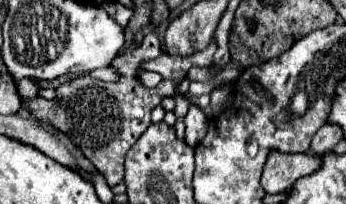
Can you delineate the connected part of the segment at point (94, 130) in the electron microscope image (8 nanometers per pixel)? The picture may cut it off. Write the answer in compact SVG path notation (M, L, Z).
M147 34L141 44L131 44L127 50L117 56L111 68L119 74L117 82L103 82L91 76L75 78L67 84L61 84L55 92L55 100L45 100L41 96L23 98L23 106L31 112L33 118L49 122L53 128L61 130L71 138L71 142L93 162L93 166L105 176L109 186L123 182L125 176L125 154L139 140L139 136L151 124L151 110L165 97L173 97L177 92L186 94L191 80L185 78L179 86L164 79L156 88L147 88L139 80L139 66L147 60L159 56L159 38Z

